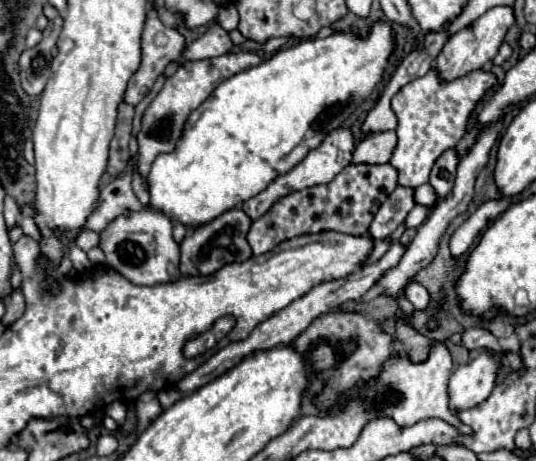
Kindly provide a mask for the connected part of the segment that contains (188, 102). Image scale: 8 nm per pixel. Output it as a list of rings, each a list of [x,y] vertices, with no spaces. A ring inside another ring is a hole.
[[[239,51],[239,53],[225,53],[221,57],[211,57],[203,61],[189,61],[179,65],[179,69],[167,77],[163,89],[157,93],[157,97],[149,103],[141,117],[141,131],[137,133],[139,143],[139,159],[137,159],[137,171],[143,179],[143,185],[147,185],[147,173],[151,171],[151,165],[159,153],[171,153],[175,149],[175,141],[183,135],[183,125],[187,123],[187,117],[215,91],[219,83],[229,79],[231,75],[245,71],[249,67],[259,65],[263,59],[257,53],[251,51]]]

